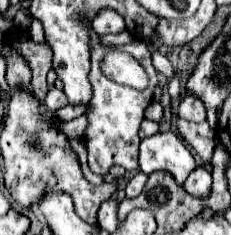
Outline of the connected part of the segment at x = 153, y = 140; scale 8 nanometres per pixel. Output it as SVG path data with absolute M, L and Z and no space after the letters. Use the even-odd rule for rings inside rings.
M172 131L156 133L142 139L140 143L140 171L150 175L150 171L166 171L182 187L188 175L196 169L196 159L180 137Z

